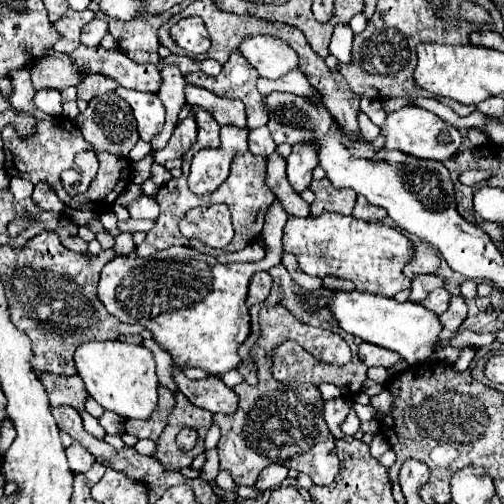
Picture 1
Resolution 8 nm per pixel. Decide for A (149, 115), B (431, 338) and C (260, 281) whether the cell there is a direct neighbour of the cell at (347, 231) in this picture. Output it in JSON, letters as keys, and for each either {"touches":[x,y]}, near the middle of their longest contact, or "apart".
{"A":"apart","B":{"touches":[375,293]},"C":"apart"}

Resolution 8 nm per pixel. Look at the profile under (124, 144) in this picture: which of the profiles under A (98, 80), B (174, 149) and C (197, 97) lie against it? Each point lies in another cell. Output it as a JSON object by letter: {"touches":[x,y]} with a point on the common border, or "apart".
{"A":{"touches":[101,94]},"B":"apart","C":"apart"}

